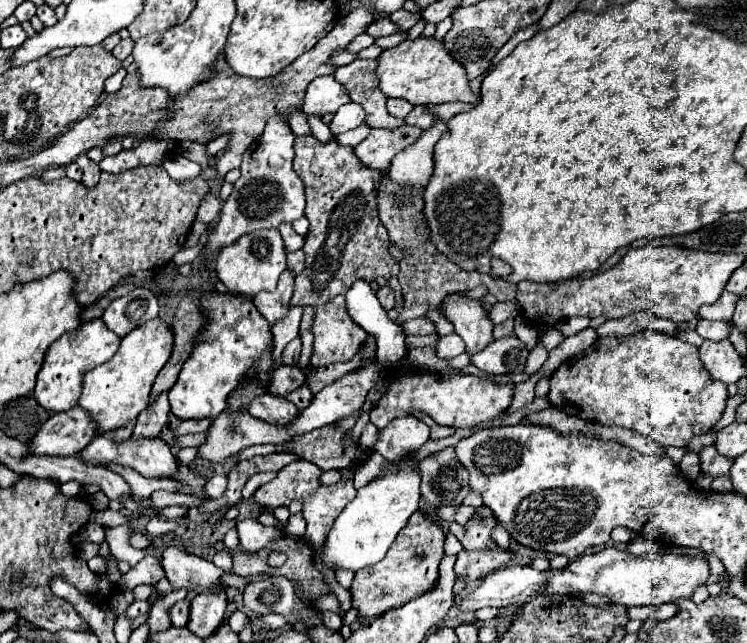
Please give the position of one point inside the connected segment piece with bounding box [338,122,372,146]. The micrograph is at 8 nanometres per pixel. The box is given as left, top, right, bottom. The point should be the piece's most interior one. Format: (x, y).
(353, 137)

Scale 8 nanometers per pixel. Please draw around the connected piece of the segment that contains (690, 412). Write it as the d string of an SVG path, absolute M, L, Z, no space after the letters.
M642 330L630 336L606 336L582 354L566 360L550 378L548 400L554 408L580 416L604 426L624 426L658 440L662 446L688 446L694 436L706 434L722 416L728 400L726 384L714 384L702 362L698 360L698 348L658 330Z

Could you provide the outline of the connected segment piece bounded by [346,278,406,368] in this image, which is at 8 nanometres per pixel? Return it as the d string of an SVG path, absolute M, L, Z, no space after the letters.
M358 278L358 280L350 286L350 290L346 292L346 306L348 306L350 318L354 318L356 324L360 324L366 332L370 332L370 334L376 336L376 340L378 340L376 360L378 360L380 364L388 366L388 368L394 366L394 364L398 364L398 362L404 358L404 354L406 354L406 336L404 336L402 328L400 328L398 324L394 324L394 322L386 316L386 310L380 306L376 294L372 292L372 288L370 288L370 284L368 284L366 280Z

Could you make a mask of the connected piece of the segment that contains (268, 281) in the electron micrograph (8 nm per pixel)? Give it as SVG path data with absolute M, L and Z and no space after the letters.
M258 230L238 238L226 246L216 258L216 274L232 294L256 296L258 292L274 292L278 276L286 270L286 250L278 230Z

